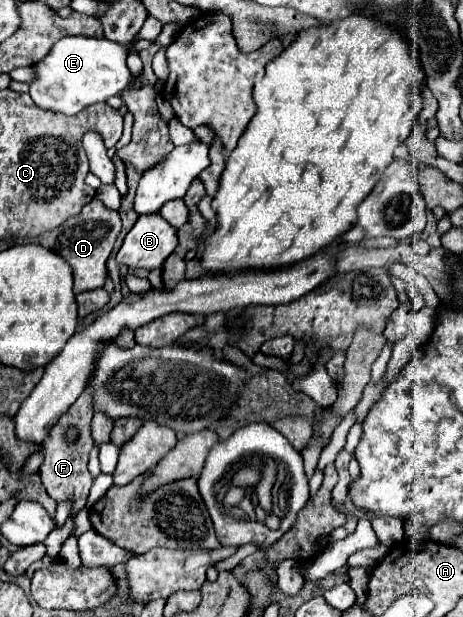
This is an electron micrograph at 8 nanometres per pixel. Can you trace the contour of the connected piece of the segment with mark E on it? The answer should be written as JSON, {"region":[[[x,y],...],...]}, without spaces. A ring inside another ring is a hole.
{"region":[[[63,38],[35,64],[35,80],[29,82],[29,96],[43,110],[73,116],[91,104],[109,100],[127,86],[131,80],[125,64],[127,54],[129,48],[107,42],[105,38]]]}

